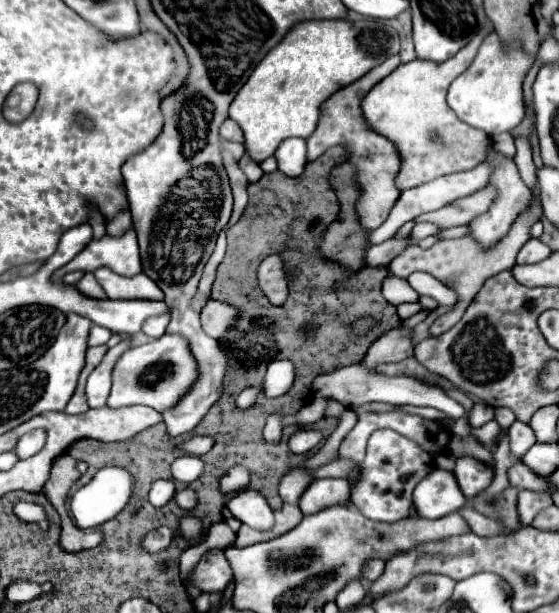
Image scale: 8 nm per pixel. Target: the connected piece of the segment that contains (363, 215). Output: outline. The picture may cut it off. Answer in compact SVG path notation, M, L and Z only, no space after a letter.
M393 55L385 63L371 69L367 75L363 75L359 81L333 93L323 103L319 125L317 125L315 133L311 135L311 137L317 137L317 157L335 145L349 147L349 151L351 151L349 161L357 169L357 183L361 185L361 191L363 191L361 199L357 201L357 211L359 211L359 219L361 219L363 227L367 227L367 230L376 229L387 219L391 207L395 205L395 201L401 195L401 191L395 187L395 177L401 169L401 155L387 137L369 129L369 125L363 117L363 111L361 111L361 99L363 99L363 95L369 93L371 87L375 87L381 79L385 79L399 63L401 63L399 55Z

